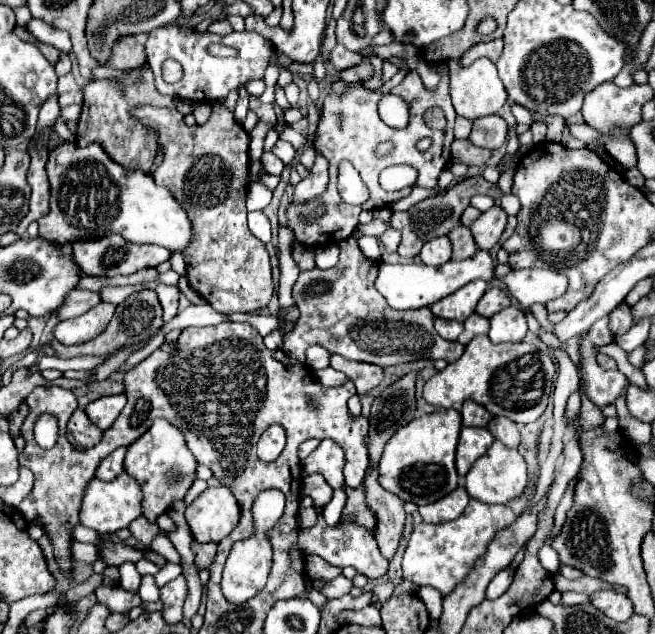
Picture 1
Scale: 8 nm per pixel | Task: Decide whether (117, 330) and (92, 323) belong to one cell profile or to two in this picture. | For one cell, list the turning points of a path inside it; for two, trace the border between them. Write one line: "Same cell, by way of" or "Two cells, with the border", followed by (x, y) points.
Two cells, with the border (55, 339), (61, 342), (61, 344), (72, 346), (96, 338), (107, 329), (109, 322), (113, 319), (116, 307)

